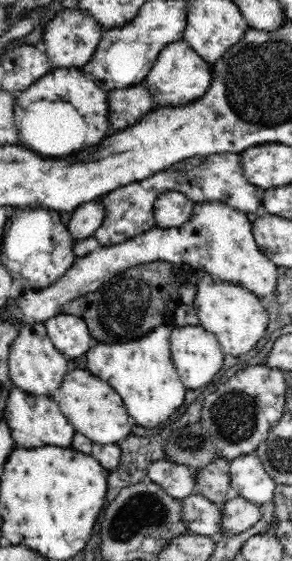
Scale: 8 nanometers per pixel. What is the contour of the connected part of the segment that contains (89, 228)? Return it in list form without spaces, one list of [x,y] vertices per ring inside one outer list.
[[[98,199],[83,203],[71,212],[68,228],[75,243],[95,236],[95,231],[102,225],[105,216],[104,206]]]

